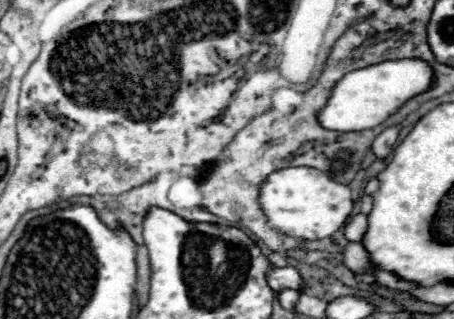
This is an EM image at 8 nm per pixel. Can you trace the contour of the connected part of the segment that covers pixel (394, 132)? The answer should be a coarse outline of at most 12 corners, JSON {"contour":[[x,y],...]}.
{"contour":[[390,126],[372,142],[376,158],[390,154],[398,126]]}

